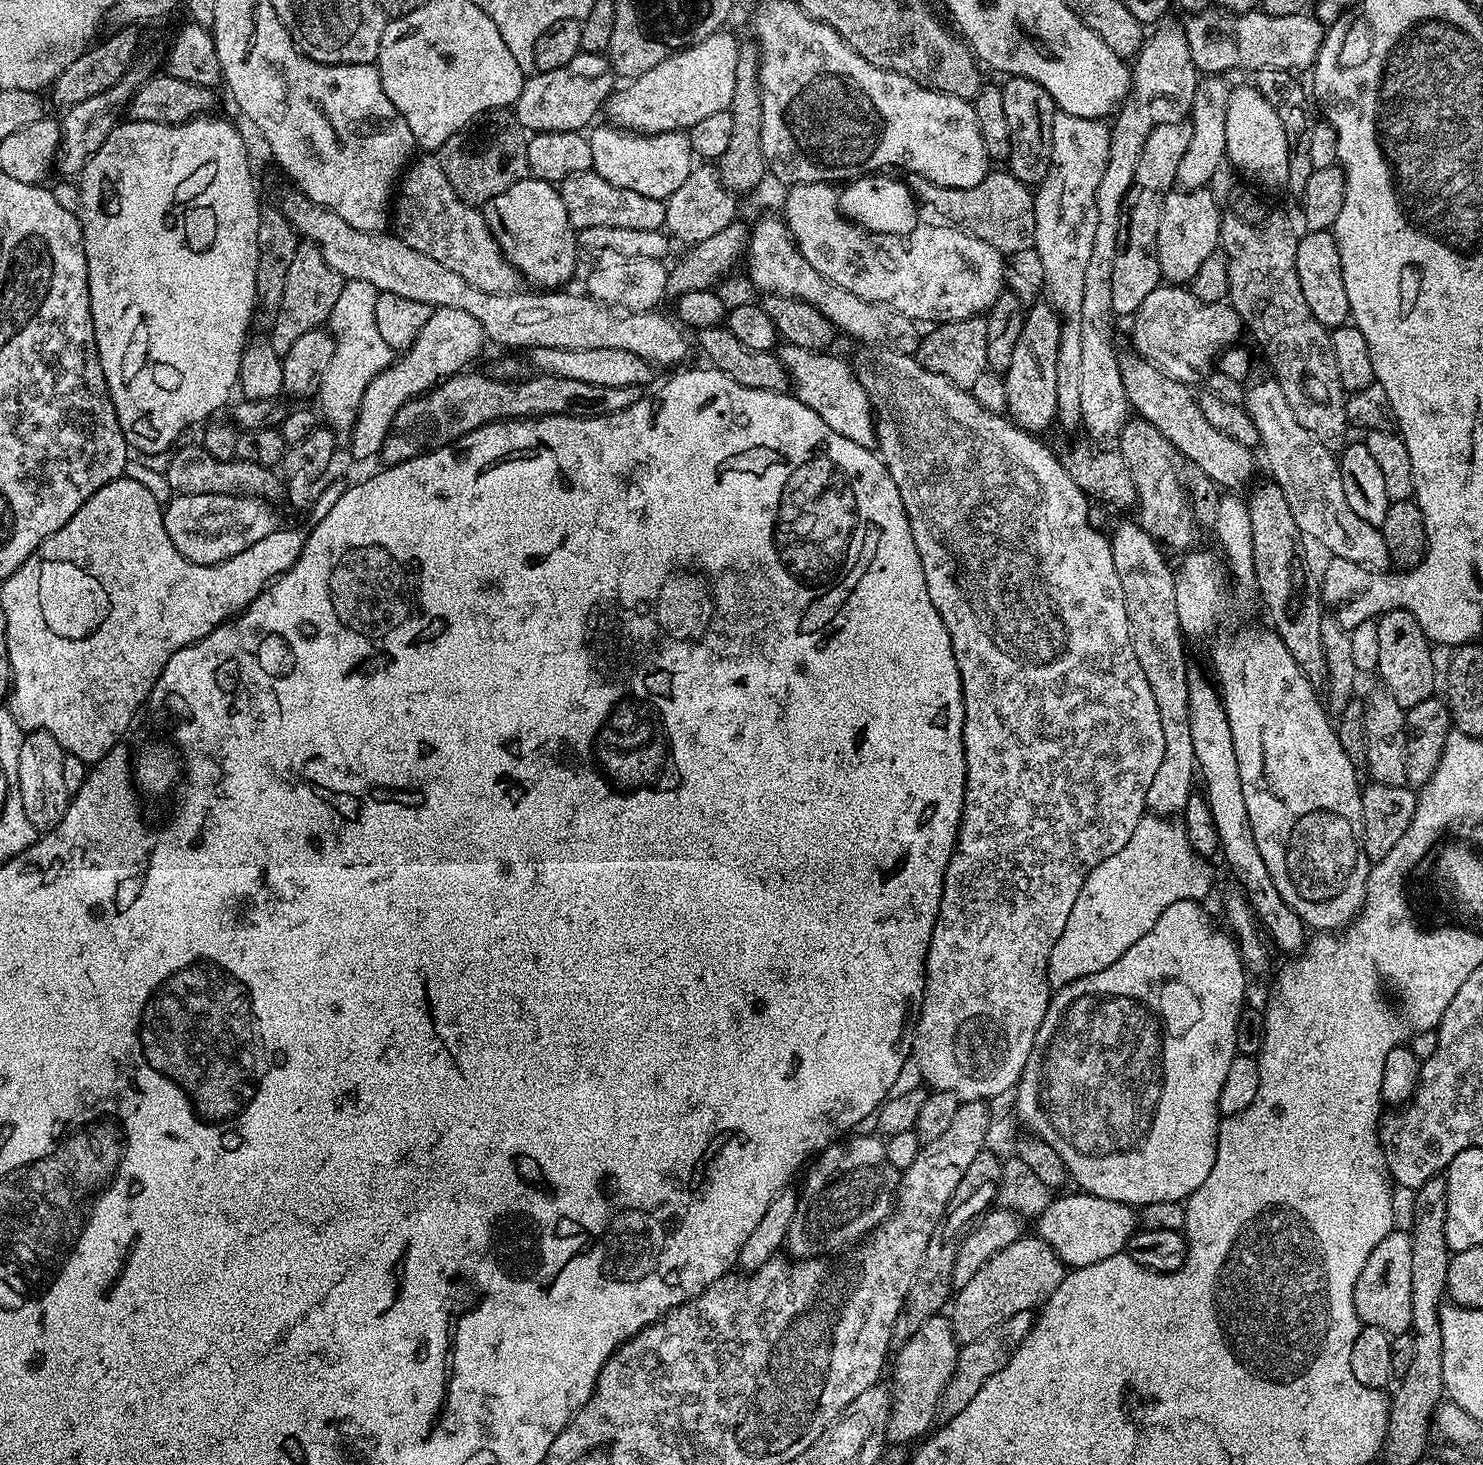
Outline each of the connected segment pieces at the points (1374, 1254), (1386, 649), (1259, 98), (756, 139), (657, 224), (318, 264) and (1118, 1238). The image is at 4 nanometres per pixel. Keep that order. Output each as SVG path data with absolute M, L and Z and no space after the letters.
M1394 1230L1370 1250L1362 1274L1354 1286L1354 1310L1361 1325L1377 1328L1387 1336L1403 1336L1412 1326L1412 1286L1410 1284L1410 1254L1412 1237L1407 1231Z
M1405 608L1386 612L1376 620L1378 626L1378 666L1376 672L1384 679L1383 687L1404 709L1418 706L1418 702L1433 699L1436 688L1436 664L1432 661L1433 645L1418 626L1418 618Z
M1251 83L1241 88L1233 87L1228 93L1226 106L1226 157L1237 173L1245 172L1256 180L1261 180L1268 188L1284 188L1288 183L1288 147L1286 146L1286 130L1282 130L1282 118L1277 105L1267 100Z
M746 42L738 50L738 66L734 70L732 129L726 142L726 154L718 161L720 181L733 194L751 194L766 175L762 154L762 90L760 89L760 53Z
M594 171L574 174L561 180L560 197L566 206L566 214L572 227L597 228L598 226L623 226L625 230L661 230L666 222L666 203L658 198L646 198L646 194L634 194L634 190L622 190L613 186Z
M300 243L286 277L286 294L282 294L282 306L278 306L278 314L270 329L270 343L277 356L283 358L290 346L302 338L302 334L310 334L310 330L327 325L334 310L334 302L338 302L338 294L342 294L344 282L338 270L326 262L317 244Z
M1077 1191L1076 1196L1057 1195L1035 1221L1035 1231L1058 1254L1069 1269L1090 1266L1125 1251L1128 1239L1138 1230L1138 1216L1133 1205L1114 1202L1110 1198L1089 1196Z

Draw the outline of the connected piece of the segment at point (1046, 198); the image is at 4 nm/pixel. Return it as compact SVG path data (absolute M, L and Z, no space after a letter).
M1056 111L1054 114L1054 138L1050 150L1050 170L1046 178L1035 189L1034 202L1034 253L1040 259L1040 268L1044 271L1042 292L1047 303L1060 313L1062 338L1058 342L1058 410L1056 419L1059 427L1081 427L1081 359L1082 359L1082 286L1086 282L1086 265L1090 259L1090 250L1094 250L1094 230L1098 230L1098 182L1106 174L1106 162L1110 154L1112 134L1104 120L1078 118L1074 114Z

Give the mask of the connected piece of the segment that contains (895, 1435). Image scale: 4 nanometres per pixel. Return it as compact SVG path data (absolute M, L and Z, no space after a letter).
M944 1314L922 1322L915 1334L899 1345L897 1352L900 1353L897 1356L895 1353L891 1365L892 1413L886 1426L886 1441L889 1445L908 1444L916 1439L919 1441L933 1431L946 1382L950 1382L950 1374L954 1374L957 1351L958 1341L952 1332L952 1321Z

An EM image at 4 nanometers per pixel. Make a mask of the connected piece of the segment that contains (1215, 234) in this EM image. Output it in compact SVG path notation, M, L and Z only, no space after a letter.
M1208 188L1173 190L1164 197L1162 218L1158 222L1158 262L1165 281L1184 286L1198 274L1202 262L1217 251L1220 243L1221 205Z

